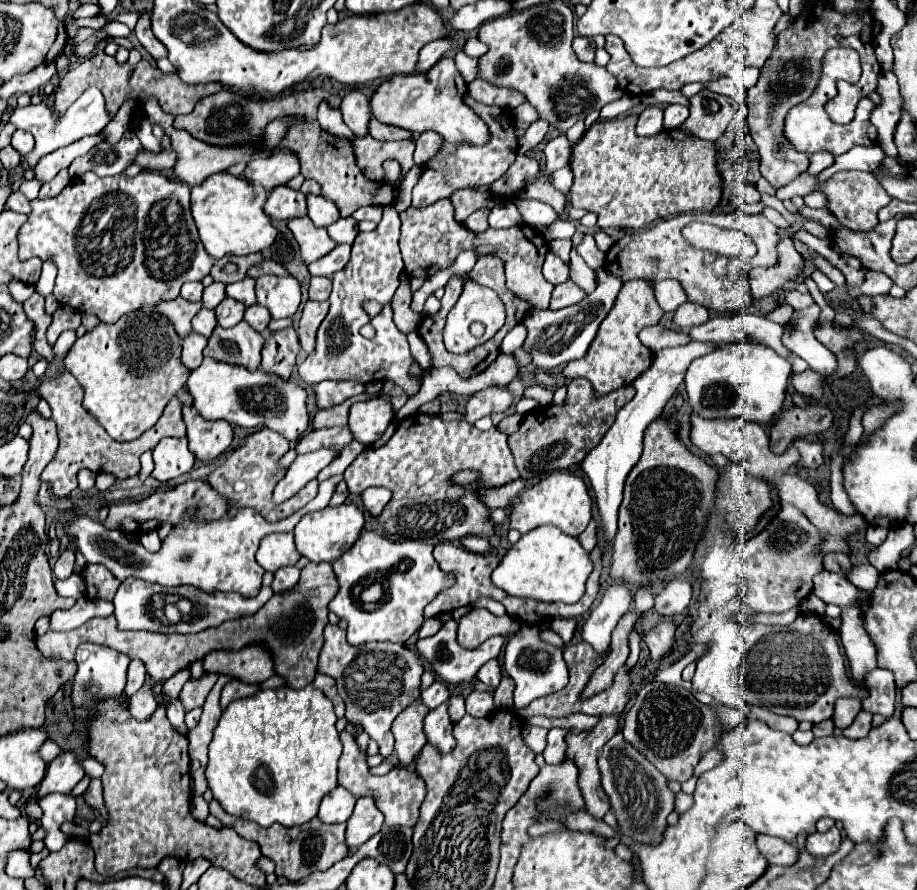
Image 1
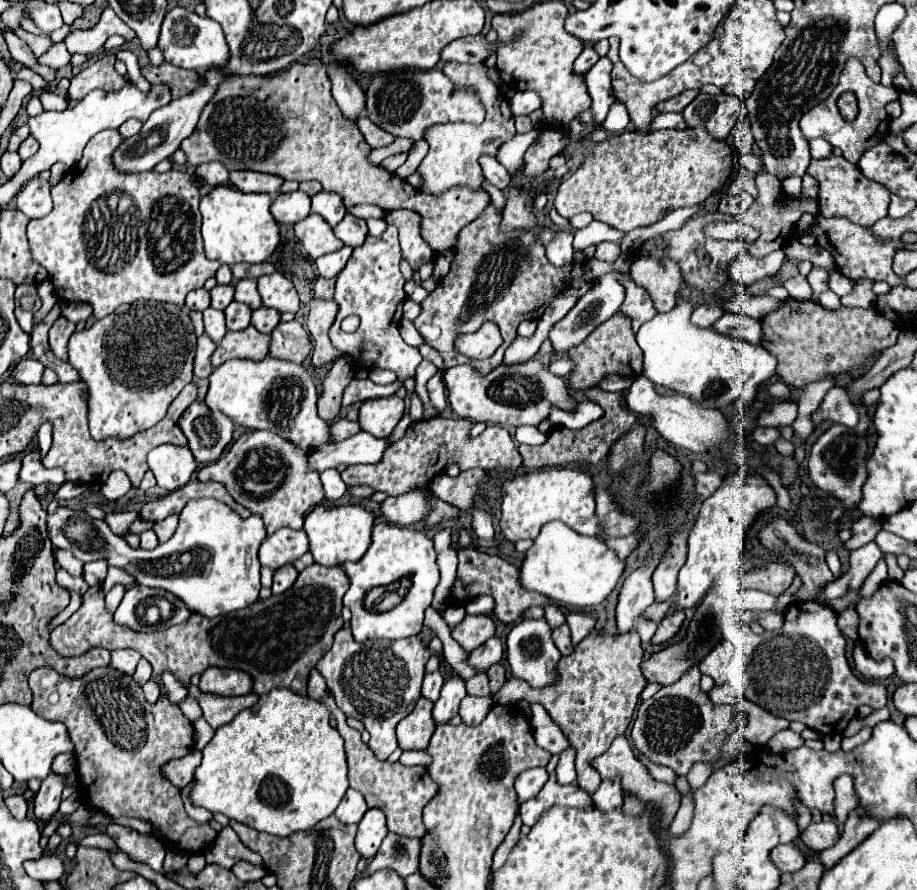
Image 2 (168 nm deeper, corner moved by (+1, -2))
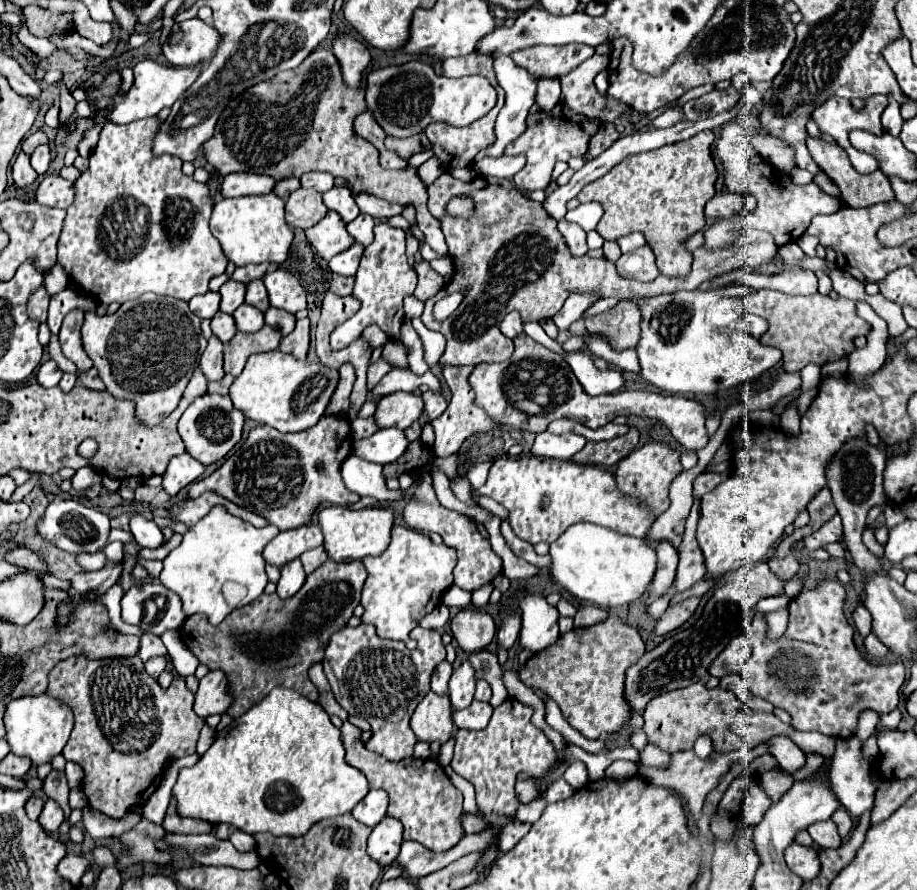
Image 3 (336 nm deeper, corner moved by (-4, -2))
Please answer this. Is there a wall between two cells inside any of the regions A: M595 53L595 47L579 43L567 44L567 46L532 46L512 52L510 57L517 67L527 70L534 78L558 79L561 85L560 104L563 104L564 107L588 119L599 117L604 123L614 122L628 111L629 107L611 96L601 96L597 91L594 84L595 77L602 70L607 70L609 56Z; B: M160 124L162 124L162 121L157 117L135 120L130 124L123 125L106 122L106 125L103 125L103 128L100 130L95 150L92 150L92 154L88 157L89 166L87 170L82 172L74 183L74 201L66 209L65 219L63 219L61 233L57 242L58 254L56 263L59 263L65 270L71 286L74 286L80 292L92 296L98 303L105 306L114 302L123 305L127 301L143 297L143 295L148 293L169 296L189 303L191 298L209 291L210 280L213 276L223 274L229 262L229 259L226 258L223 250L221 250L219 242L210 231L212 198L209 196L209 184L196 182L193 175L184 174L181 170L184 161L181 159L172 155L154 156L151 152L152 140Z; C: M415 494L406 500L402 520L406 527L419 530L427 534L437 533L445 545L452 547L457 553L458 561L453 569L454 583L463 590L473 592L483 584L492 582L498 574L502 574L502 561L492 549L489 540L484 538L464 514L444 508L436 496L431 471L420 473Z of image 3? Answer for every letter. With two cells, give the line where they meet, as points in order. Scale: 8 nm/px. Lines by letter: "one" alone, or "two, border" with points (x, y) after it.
A: two, border (594, 54), (565, 73), (559, 80)
B: one
C: one

